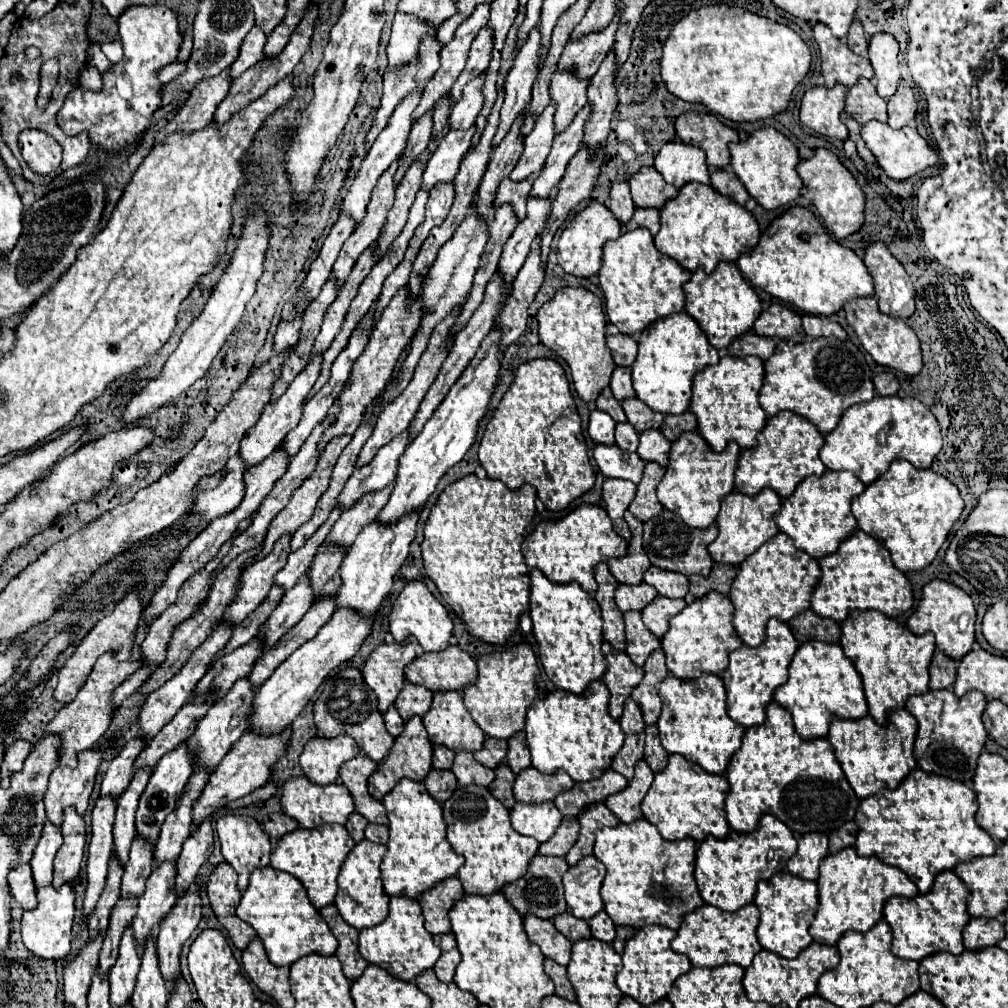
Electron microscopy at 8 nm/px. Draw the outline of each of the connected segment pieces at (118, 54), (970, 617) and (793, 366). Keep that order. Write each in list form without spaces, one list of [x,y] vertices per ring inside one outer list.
[[[119,40],[104,42],[100,44],[100,47],[106,57],[113,64],[120,62],[124,56],[122,44]]]
[[[932,580],[930,584],[924,586],[920,606],[910,616],[908,628],[916,636],[932,632],[936,636],[936,648],[940,652],[944,652],[948,658],[960,660],[962,656],[966,656],[972,650],[972,646],[976,642],[974,640],[974,622],[976,622],[976,610],[974,610],[972,598],[954,584],[948,584],[942,580]]]
[[[834,336],[816,338],[802,344],[792,344],[792,340],[782,340],[778,344],[776,356],[772,356],[772,360],[766,360],[766,380],[760,390],[760,404],[768,416],[776,416],[782,410],[790,410],[798,416],[804,416],[822,434],[828,434],[838,426],[846,408],[860,402],[870,402],[872,398],[874,398],[872,372],[866,364],[864,352],[850,340],[836,340]]]

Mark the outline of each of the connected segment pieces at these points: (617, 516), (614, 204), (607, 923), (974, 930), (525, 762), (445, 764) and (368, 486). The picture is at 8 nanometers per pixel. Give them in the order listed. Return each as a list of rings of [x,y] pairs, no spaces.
[[[606,478],[604,488],[602,488],[602,500],[606,502],[606,512],[612,518],[612,524],[616,532],[630,542],[630,528],[624,522],[624,512],[628,510],[630,502],[636,496],[636,484],[628,480],[610,480]]]
[[[616,182],[612,186],[610,200],[608,200],[608,208],[620,220],[620,224],[626,226],[626,222],[632,218],[632,214],[636,210],[636,206],[632,202],[632,196],[630,196],[628,182]]]
[[[598,912],[596,918],[590,924],[590,930],[592,930],[592,936],[600,942],[606,942],[606,944],[612,944],[614,936],[616,936],[616,926],[612,922],[612,918],[606,914],[606,912]]]
[[[972,918],[964,928],[966,950],[984,950],[996,946],[1004,938],[1004,926],[998,920]]]
[[[518,732],[516,736],[512,736],[508,740],[508,760],[506,764],[512,768],[514,774],[520,774],[520,770],[530,768],[530,750],[526,744],[526,736],[524,732]]]
[[[434,746],[434,768],[436,770],[450,770],[452,762],[454,762],[454,752],[452,750]]]
[[[404,430],[400,436],[396,436],[386,446],[382,446],[368,464],[356,468],[350,480],[346,482],[346,488],[338,496],[342,510],[350,508],[362,494],[386,488],[396,478],[398,460],[408,444],[410,444],[408,430]]]

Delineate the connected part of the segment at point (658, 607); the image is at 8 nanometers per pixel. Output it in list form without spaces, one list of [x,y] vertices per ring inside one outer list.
[[[658,596],[652,604],[648,604],[648,608],[642,610],[642,620],[654,636],[662,638],[668,630],[670,618],[676,616],[678,612],[682,612],[684,606],[686,606],[684,600],[672,600],[672,598]]]

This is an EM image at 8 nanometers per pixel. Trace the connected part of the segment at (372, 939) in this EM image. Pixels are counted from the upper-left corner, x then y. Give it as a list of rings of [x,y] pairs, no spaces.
[[[404,896],[390,898],[390,914],[382,924],[360,932],[358,950],[368,964],[376,964],[376,966],[388,970],[392,976],[406,980],[406,982],[412,982],[420,972],[432,968],[442,954],[440,948],[434,946],[432,934],[424,928],[420,904],[416,900],[408,900]]]

